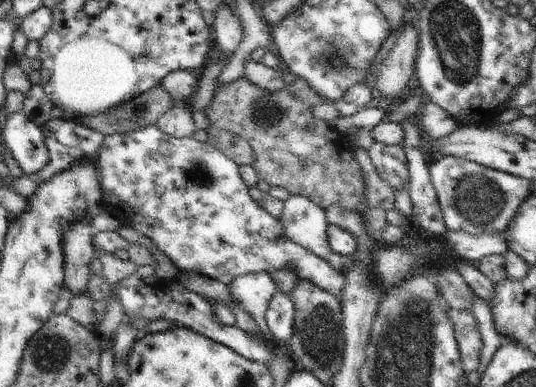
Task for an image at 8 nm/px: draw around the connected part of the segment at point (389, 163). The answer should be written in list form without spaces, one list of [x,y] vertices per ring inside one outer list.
[[[376,142],[368,150],[370,159],[384,181],[397,189],[409,187],[409,171],[404,150],[400,145],[387,146]]]

